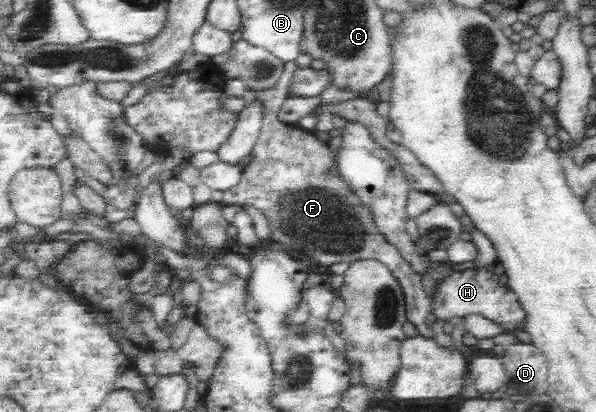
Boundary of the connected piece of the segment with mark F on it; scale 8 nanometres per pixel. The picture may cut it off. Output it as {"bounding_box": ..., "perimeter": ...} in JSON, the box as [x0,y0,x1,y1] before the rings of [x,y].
{"bounding_box":[223,60,437,338],"perimeter":[[[294,60],[284,63],[284,74],[270,88],[256,91],[262,108],[261,131],[254,144],[249,161],[243,166],[238,183],[223,190],[224,205],[254,206],[268,219],[272,242],[282,246],[296,246],[296,252],[310,258],[322,269],[331,264],[372,259],[386,263],[402,285],[406,301],[406,318],[418,327],[418,334],[433,338],[437,327],[428,325],[431,301],[422,283],[421,275],[386,240],[375,225],[372,211],[356,196],[338,172],[336,153],[327,142],[319,140],[314,132],[294,130],[290,123],[280,122],[278,114],[289,97],[292,74],[298,69]]]}

